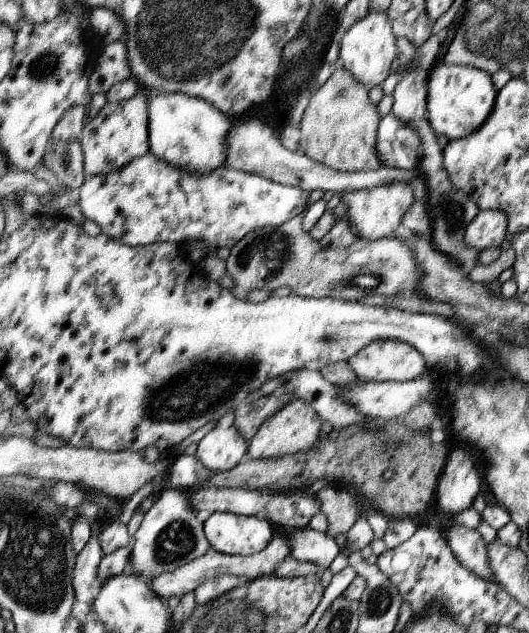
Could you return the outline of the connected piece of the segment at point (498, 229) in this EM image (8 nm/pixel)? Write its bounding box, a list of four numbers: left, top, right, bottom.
[465,210,508,251]

